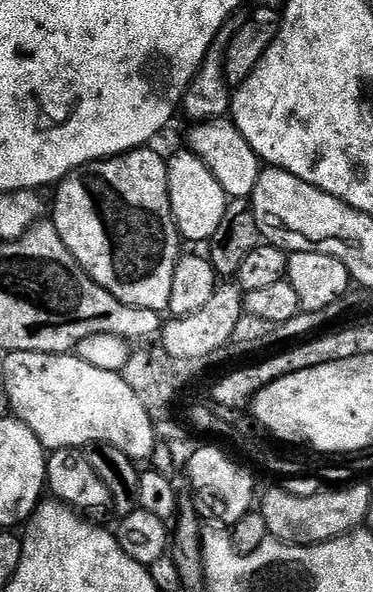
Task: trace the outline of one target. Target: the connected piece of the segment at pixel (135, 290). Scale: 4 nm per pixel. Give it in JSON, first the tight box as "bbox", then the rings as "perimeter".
{"bbox":[52,146,179,314],"perimeter":[[[154,146],[133,148],[119,156],[110,156],[107,160],[97,160],[77,168],[58,181],[53,189],[52,223],[78,267],[83,268],[91,280],[112,293],[121,304],[156,310],[159,314],[165,313],[172,302],[176,263],[174,240],[179,239],[178,223],[174,220],[168,194],[167,163],[167,157],[162,157]]]}

